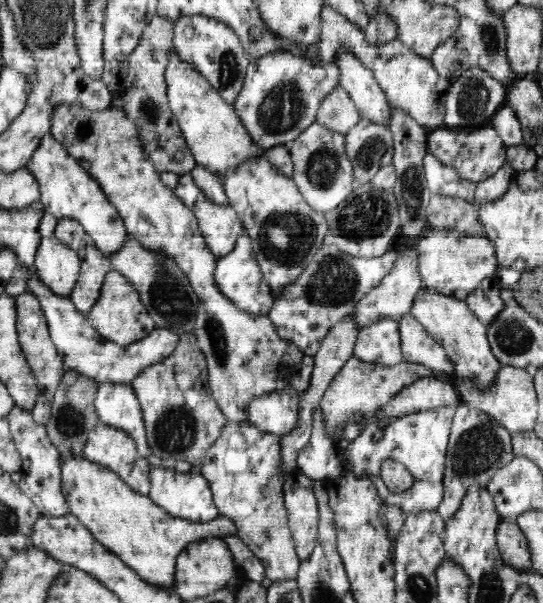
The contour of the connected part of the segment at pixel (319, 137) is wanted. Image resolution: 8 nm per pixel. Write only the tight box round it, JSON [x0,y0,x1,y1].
[288,122,355,213]

